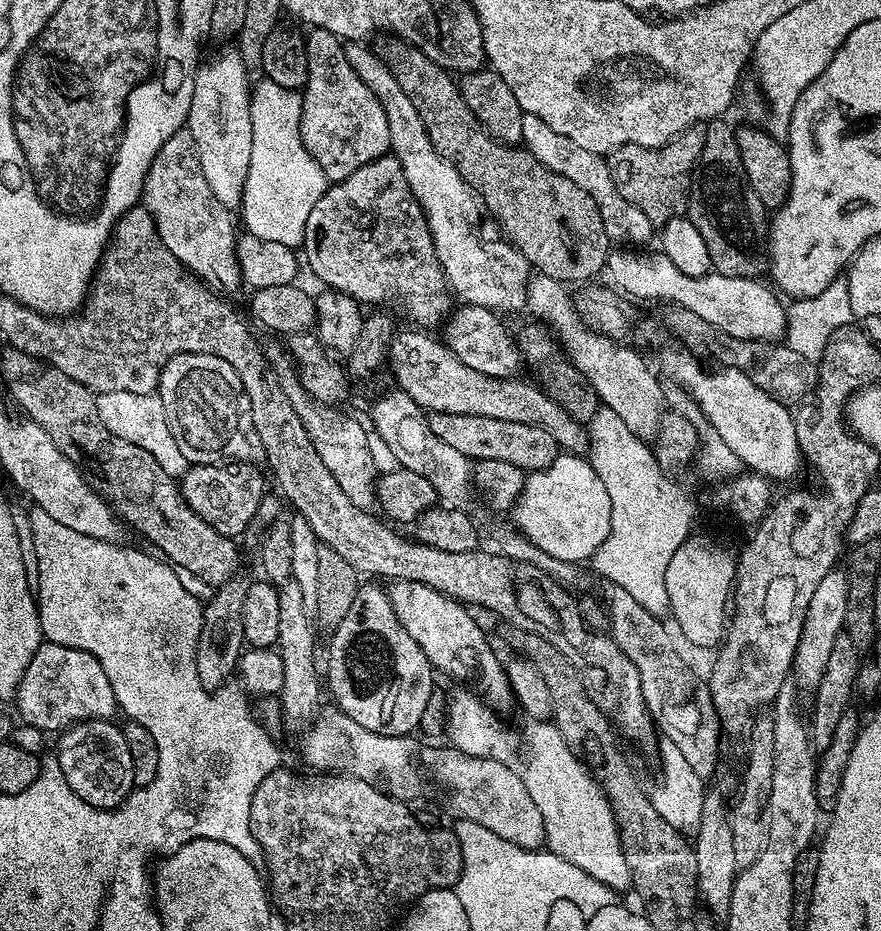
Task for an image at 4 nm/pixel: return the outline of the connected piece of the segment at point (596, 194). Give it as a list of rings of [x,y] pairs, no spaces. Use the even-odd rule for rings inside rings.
[[[529,112],[522,118],[520,140],[523,147],[527,148],[530,154],[534,154],[538,162],[542,162],[542,166],[554,170],[554,174],[562,174],[562,178],[570,178],[570,182],[582,186],[582,190],[586,190],[586,194],[594,198],[602,214],[602,226],[606,226],[606,234],[613,245],[644,246],[651,236],[653,239],[654,225],[650,222],[650,218],[646,218],[646,214],[642,214],[642,210],[634,206],[634,202],[626,202],[626,198],[622,198],[618,186],[614,186],[614,178],[608,169],[607,159],[601,153],[585,150],[583,146],[570,142],[570,138],[562,138],[562,134],[550,130],[550,126],[542,122],[542,118],[534,118],[534,114]]]

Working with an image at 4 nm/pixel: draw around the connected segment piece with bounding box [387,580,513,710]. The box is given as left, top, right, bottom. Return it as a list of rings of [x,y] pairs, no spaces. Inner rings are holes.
[[[398,580],[391,587],[387,593],[394,612],[398,614],[398,622],[402,622],[410,638],[422,646],[422,654],[426,654],[437,673],[445,672],[448,676],[456,676],[460,668],[472,668],[476,675],[475,691],[489,708],[501,710],[507,706],[508,700],[510,704],[513,699],[512,687],[505,665],[502,660],[500,664],[495,650],[488,645],[479,622],[468,613],[471,611],[461,601],[453,600],[451,596],[444,596],[438,590],[413,580]]]

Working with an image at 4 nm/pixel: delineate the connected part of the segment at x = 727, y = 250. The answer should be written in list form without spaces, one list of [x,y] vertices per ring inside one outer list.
[[[724,118],[710,120],[704,128],[702,154],[692,171],[692,185],[688,188],[686,215],[694,222],[694,230],[706,241],[713,269],[724,276],[750,280],[763,277],[770,264],[766,243],[770,216],[758,194],[750,190],[750,182],[746,182],[736,134],[733,125],[726,121]]]

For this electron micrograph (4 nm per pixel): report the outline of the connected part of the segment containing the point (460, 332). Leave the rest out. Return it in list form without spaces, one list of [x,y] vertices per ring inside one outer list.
[[[464,304],[457,307],[444,321],[442,339],[454,355],[462,358],[466,366],[478,370],[478,374],[490,374],[490,378],[510,380],[521,375],[522,357],[516,345],[515,335],[510,328],[508,332],[507,326],[500,320],[503,319],[489,308]]]

